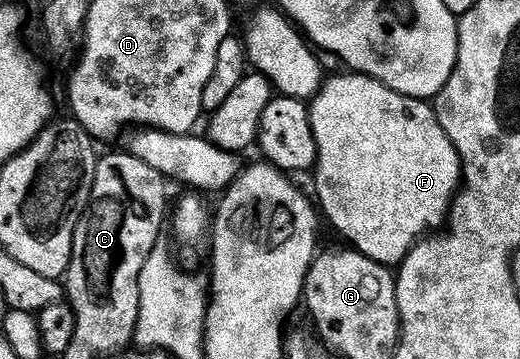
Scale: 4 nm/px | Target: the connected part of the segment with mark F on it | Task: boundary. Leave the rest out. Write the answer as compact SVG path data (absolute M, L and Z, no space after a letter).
M346 74L330 76L329 117L325 117L321 105L325 97L321 101L313 99L309 105L313 141L317 141L314 198L322 218L326 222L328 219L356 251L378 263L398 265L424 232L444 226L449 204L461 186L459 154L453 149L453 141L445 137L445 129L441 129L430 102L397 93L367 75Z

